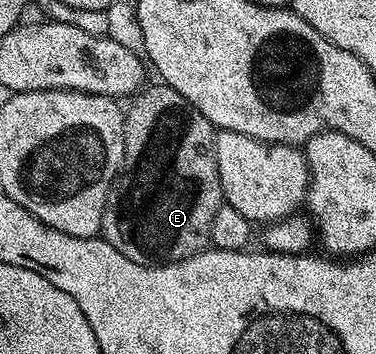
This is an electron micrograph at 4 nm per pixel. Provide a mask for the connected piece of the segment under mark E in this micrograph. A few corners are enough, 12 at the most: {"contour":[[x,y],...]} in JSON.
{"contour":[[165,83],[124,113],[101,236],[141,265],[210,245],[214,125]]}

